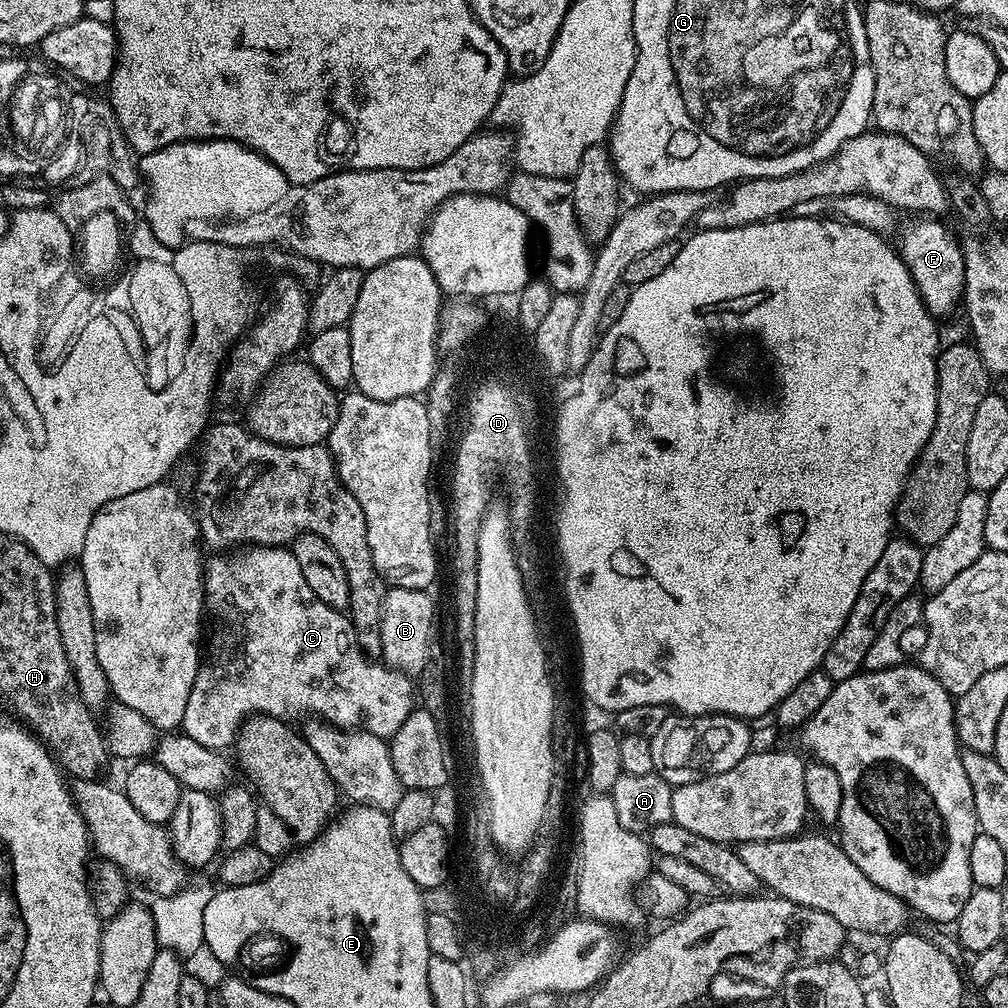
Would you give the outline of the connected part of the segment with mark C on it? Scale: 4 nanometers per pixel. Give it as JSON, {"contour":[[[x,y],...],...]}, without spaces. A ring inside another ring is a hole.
{"contour":[[[254,544],[241,547],[232,557],[216,556],[207,561],[204,566],[204,595],[206,597],[206,612],[210,617],[210,628],[212,624],[212,641],[207,641],[206,655],[203,657],[198,674],[194,678],[194,686],[190,690],[190,698],[186,698],[186,714],[182,725],[183,735],[194,738],[194,742],[202,742],[202,746],[224,750],[235,741],[236,734],[240,730],[242,721],[254,715],[279,716],[281,718],[293,718],[300,716],[303,712],[312,712],[317,717],[323,718],[327,723],[336,725],[337,728],[355,729],[357,725],[363,731],[391,738],[398,726],[406,722],[406,718],[414,707],[414,684],[403,672],[397,672],[395,668],[389,668],[380,660],[369,660],[360,648],[356,637],[356,631],[351,619],[343,611],[326,606],[310,585],[306,583],[306,577],[302,569],[298,567],[298,558],[294,558],[291,550],[284,546],[273,546],[271,544]]]}

